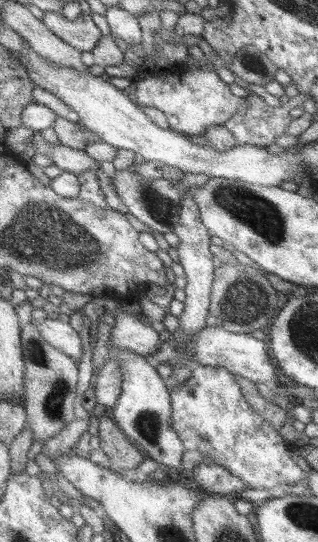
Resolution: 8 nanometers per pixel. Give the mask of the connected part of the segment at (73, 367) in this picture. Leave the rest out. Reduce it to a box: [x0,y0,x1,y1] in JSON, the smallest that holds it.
[22,324,79,441]

